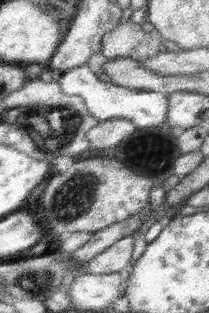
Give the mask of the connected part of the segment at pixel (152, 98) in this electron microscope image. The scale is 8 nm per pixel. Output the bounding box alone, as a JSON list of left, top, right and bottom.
[57,64,169,128]

